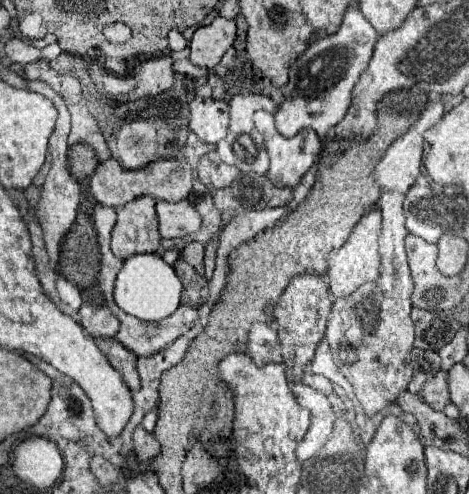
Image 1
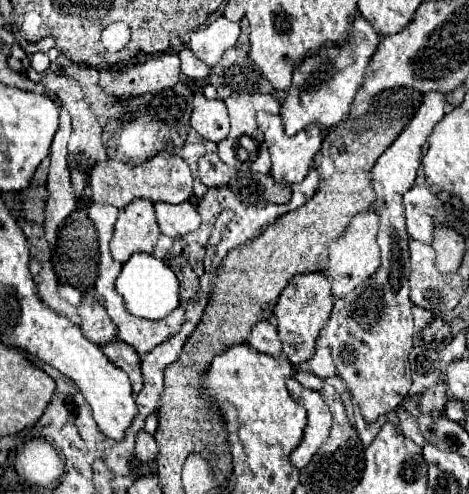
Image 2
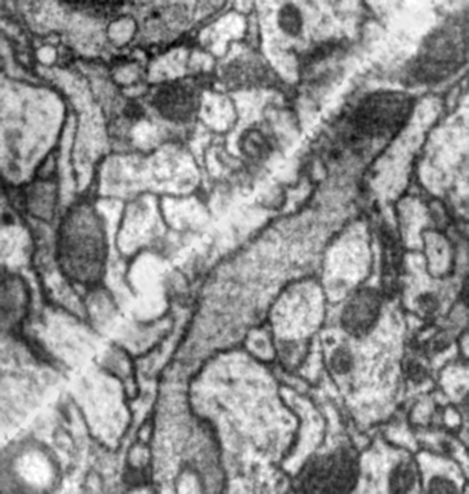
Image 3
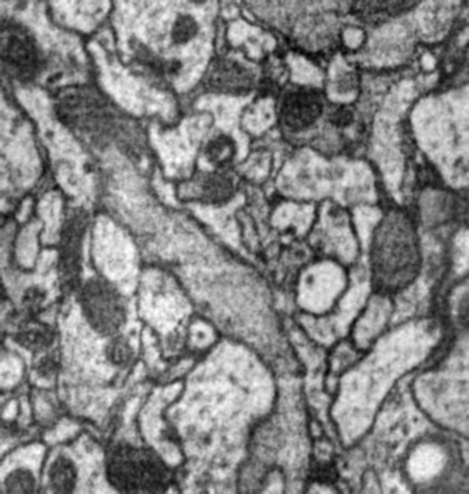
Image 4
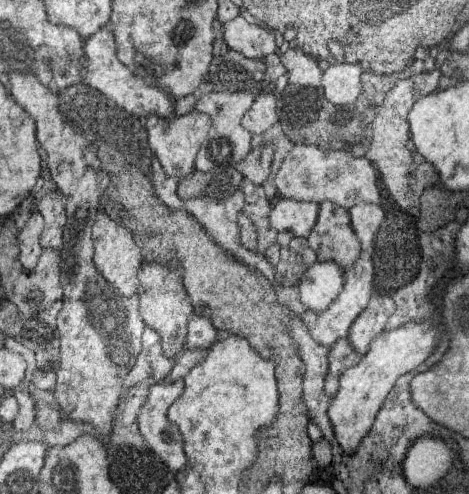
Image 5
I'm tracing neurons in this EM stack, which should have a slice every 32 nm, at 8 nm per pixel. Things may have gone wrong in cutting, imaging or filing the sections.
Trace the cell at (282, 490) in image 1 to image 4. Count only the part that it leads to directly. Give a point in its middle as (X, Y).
(230, 389)

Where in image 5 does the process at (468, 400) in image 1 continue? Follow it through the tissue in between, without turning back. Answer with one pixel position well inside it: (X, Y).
(8, 369)

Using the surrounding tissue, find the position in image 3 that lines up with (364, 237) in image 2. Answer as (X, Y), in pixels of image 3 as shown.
(357, 244)

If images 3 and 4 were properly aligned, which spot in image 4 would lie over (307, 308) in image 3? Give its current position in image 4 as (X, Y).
(154, 301)

